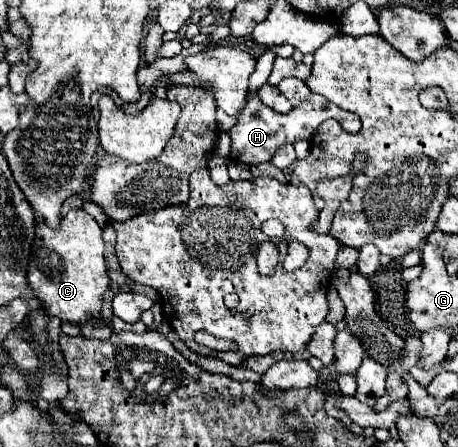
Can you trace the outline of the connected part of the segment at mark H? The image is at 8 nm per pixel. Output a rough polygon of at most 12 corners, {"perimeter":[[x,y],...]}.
{"perimeter":[[319,94],[279,114],[257,96],[235,126],[231,158],[269,162],[287,142],[311,140],[341,110]]}

